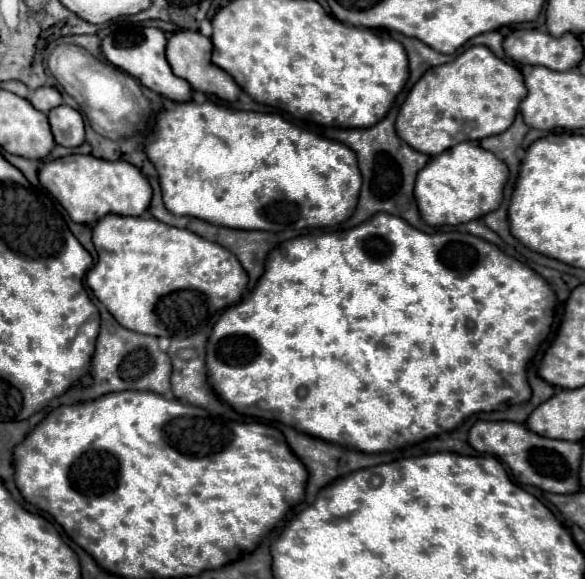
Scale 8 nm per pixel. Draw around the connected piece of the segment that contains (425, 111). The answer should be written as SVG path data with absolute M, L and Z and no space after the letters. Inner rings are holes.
M470 46L454 62L430 68L414 84L398 112L396 132L414 150L438 156L462 140L478 142L508 130L524 96L526 86L518 68L496 58L486 46Z

